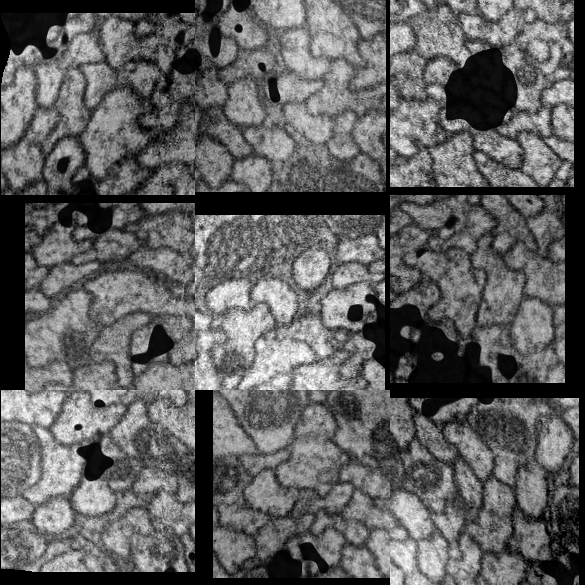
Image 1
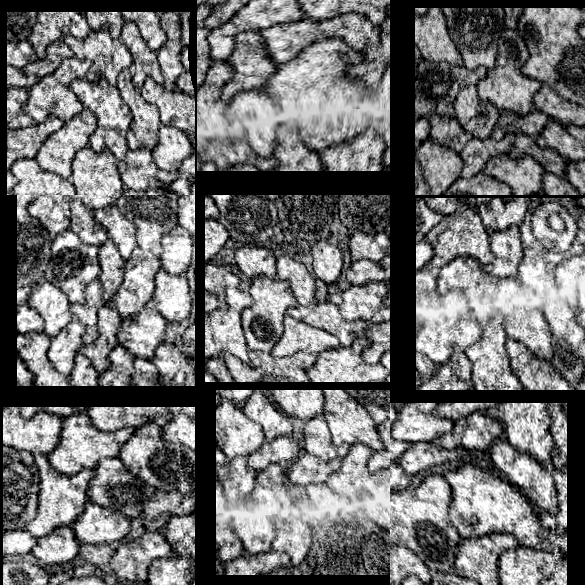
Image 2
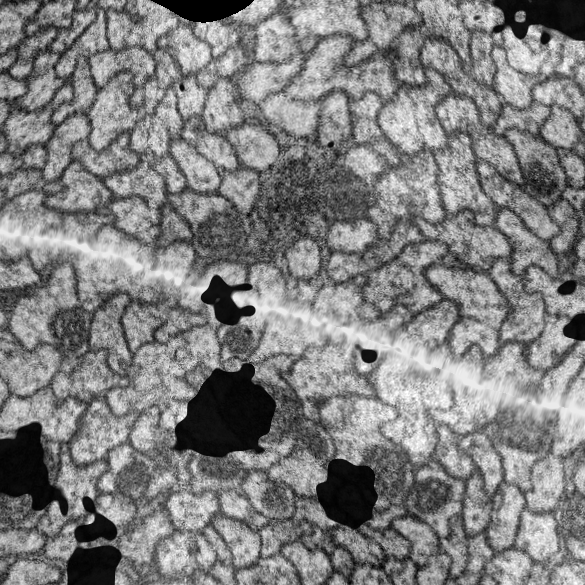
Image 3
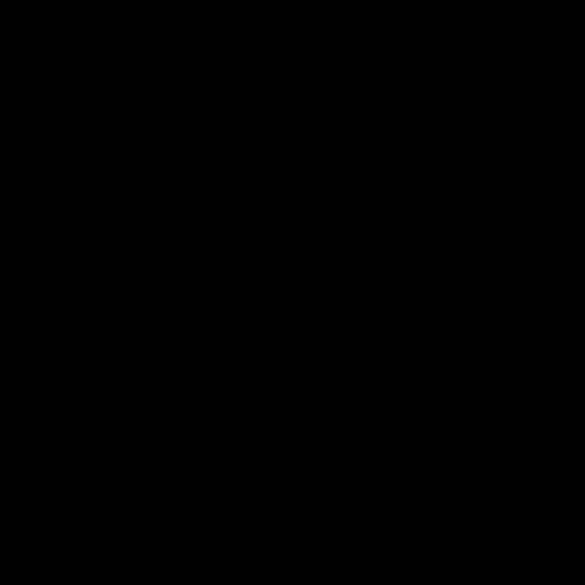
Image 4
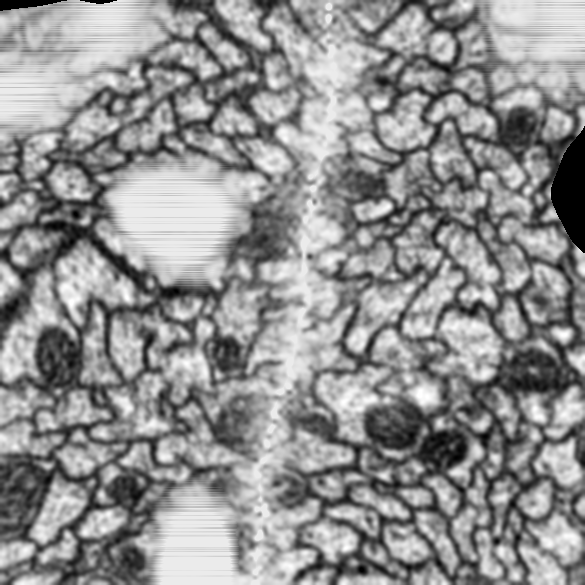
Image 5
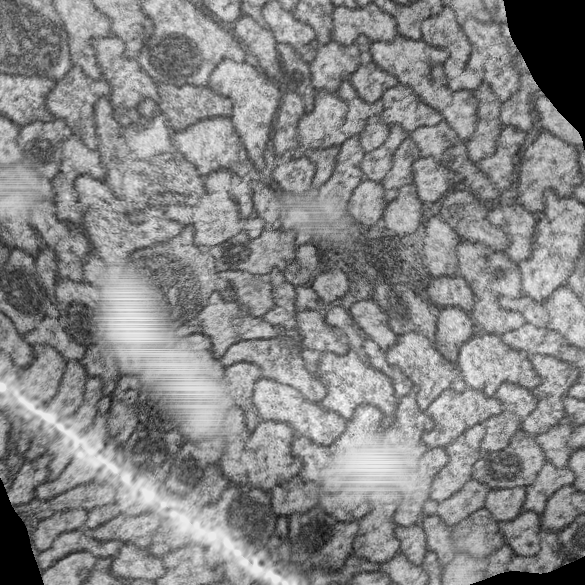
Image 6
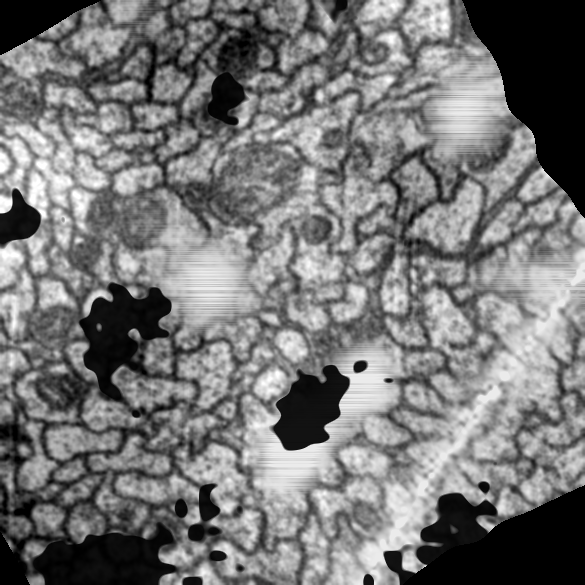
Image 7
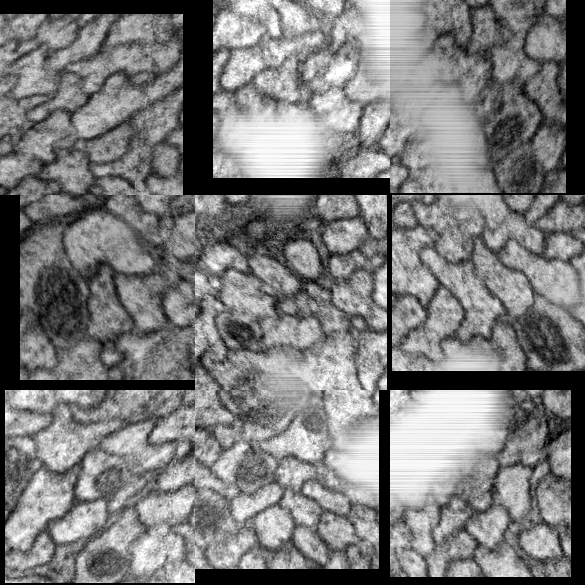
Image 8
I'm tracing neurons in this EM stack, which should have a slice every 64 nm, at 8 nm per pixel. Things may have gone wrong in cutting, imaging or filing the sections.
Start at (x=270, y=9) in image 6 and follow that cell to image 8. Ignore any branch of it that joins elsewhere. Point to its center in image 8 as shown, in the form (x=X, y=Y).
(x=33, y=187)

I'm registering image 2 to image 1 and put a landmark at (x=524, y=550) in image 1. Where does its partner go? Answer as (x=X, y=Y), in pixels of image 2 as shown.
(x=166, y=316)

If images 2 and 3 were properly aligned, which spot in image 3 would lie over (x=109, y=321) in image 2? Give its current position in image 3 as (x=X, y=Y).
(x=480, y=558)

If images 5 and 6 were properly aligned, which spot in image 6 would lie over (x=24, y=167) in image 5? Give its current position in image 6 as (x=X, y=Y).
(x=338, y=17)

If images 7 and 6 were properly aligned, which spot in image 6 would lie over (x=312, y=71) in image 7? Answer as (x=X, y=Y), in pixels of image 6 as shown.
(x=42, y=211)

